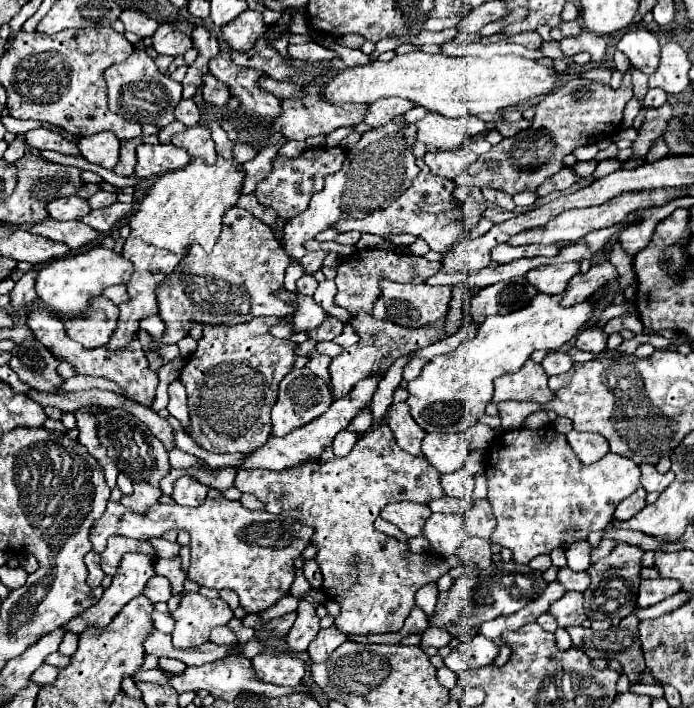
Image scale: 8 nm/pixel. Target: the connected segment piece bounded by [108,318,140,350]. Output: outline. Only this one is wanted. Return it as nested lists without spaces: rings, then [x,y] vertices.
[[[138,318],[136,320],[118,320],[118,326],[116,326],[116,330],[114,330],[114,334],[112,334],[110,342],[108,342],[110,350],[116,350],[120,346],[126,346],[138,330],[140,330]]]

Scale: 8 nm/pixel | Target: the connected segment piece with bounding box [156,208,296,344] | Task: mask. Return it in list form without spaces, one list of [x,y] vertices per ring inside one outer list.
[[[228,210],[214,250],[204,252],[204,248],[194,242],[172,274],[168,274],[162,284],[158,284],[158,316],[166,324],[160,342],[176,344],[188,336],[192,324],[234,326],[250,322],[258,316],[290,316],[296,308],[292,308],[292,304],[280,302],[280,298],[274,296],[280,288],[284,288],[284,274],[288,266],[290,258],[284,254],[268,224],[254,218],[248,210]]]

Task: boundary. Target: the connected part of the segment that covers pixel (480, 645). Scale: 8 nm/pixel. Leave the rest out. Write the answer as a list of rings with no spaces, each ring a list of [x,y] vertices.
[[[476,634],[472,640],[458,644],[446,658],[444,664],[452,672],[462,672],[462,670],[472,670],[472,668],[482,668],[494,662],[498,656],[498,646],[484,638],[482,634]]]

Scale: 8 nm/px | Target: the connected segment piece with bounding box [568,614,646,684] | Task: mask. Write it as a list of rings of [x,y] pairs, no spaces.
[[[630,614],[620,626],[612,626],[604,632],[594,632],[592,628],[568,628],[572,644],[586,652],[590,658],[614,658],[622,664],[630,684],[640,684],[640,676],[646,670],[644,656],[640,654],[638,640],[638,624],[640,620]]]

